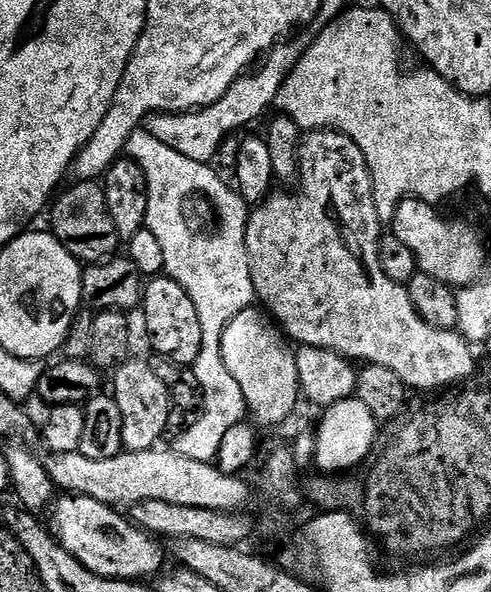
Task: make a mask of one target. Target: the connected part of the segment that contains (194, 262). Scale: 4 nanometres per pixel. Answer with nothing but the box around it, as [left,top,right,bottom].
[125,128,257,462]

